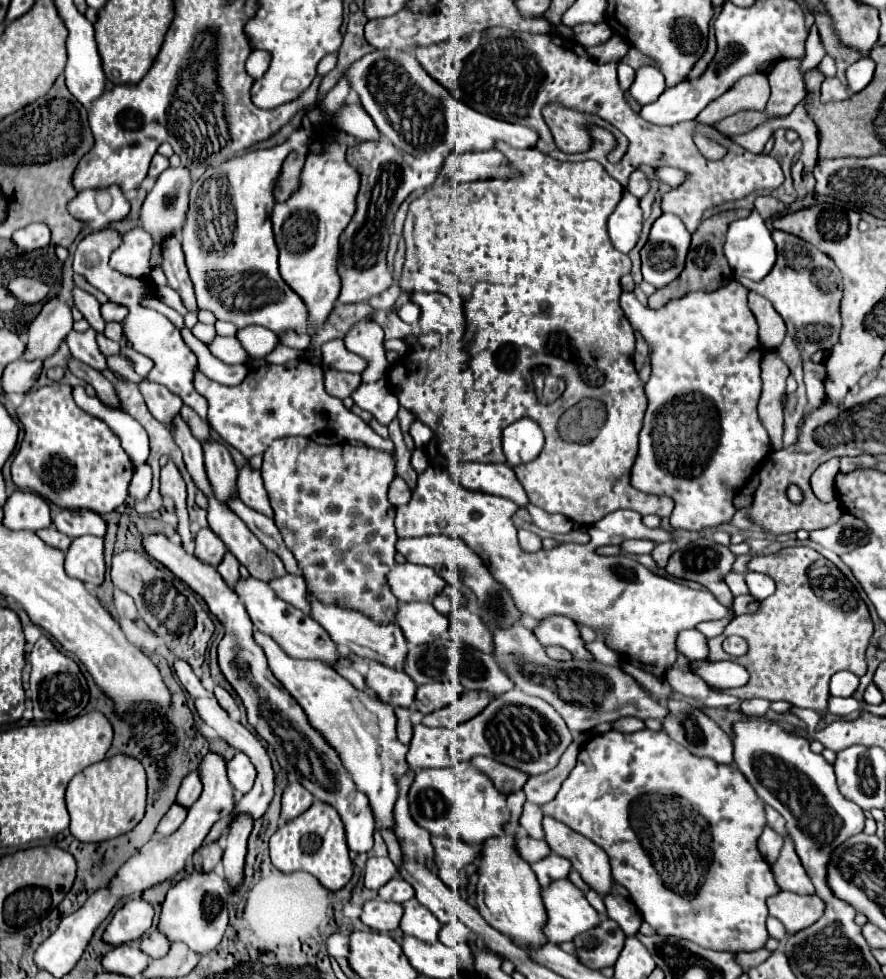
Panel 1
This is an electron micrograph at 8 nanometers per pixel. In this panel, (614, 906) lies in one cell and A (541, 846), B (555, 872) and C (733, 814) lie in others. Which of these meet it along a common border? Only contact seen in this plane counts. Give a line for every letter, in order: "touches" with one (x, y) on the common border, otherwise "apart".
A: apart
B: apart
C: touches (636, 908)

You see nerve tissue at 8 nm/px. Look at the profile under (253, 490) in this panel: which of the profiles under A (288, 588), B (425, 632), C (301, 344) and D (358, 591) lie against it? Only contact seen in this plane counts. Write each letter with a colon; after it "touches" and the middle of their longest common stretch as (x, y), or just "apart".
A: apart
B: apart
C: apart
D: touches (266, 492)

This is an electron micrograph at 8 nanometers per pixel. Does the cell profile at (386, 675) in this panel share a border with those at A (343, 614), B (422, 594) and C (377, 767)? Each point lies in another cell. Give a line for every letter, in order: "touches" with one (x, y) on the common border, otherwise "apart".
A: touches (384, 664)
B: apart
C: touches (382, 700)

